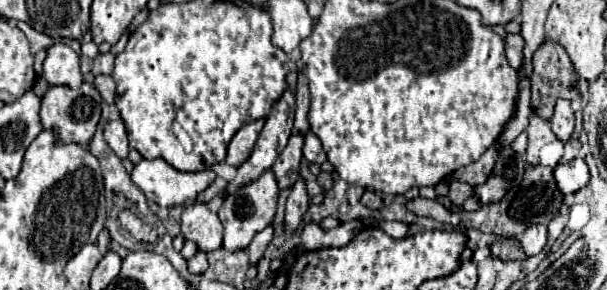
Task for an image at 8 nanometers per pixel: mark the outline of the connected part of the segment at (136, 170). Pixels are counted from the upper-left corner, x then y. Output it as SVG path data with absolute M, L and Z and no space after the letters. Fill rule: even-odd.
M143 159L133 167L131 173L133 183L145 193L145 197L161 207L175 207L185 205L187 201L195 201L197 195L215 181L215 177L217 175L213 171L175 171L163 159Z

